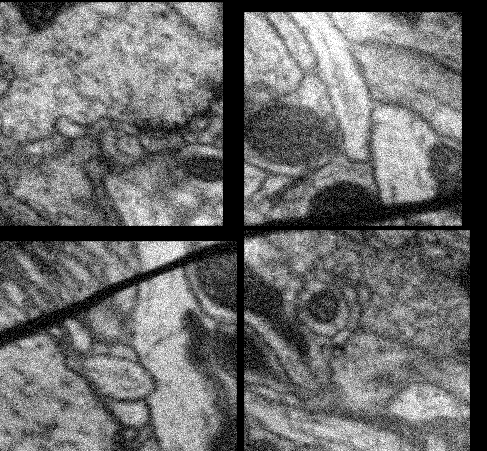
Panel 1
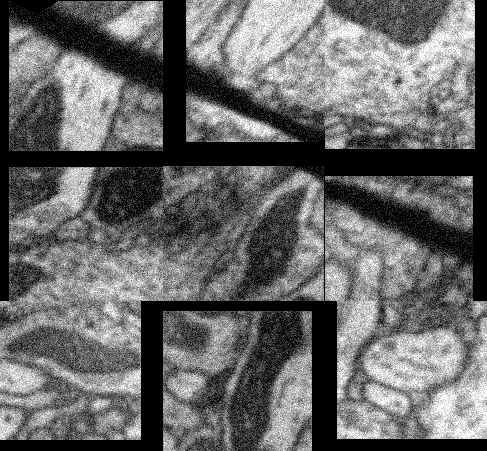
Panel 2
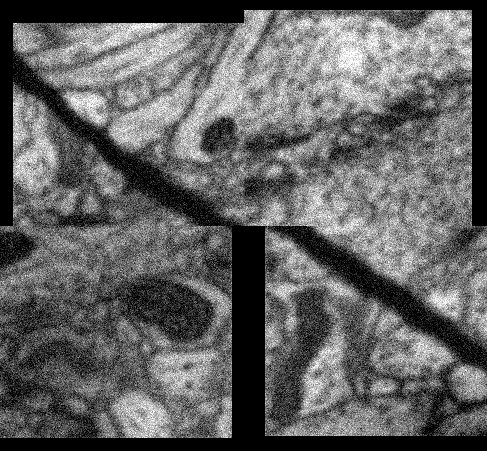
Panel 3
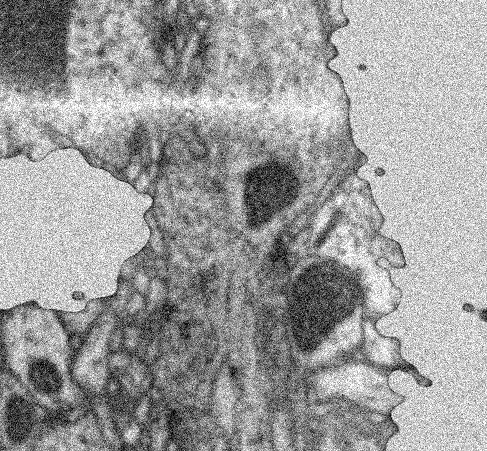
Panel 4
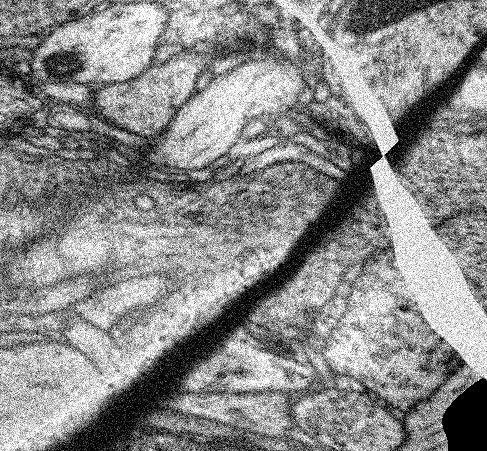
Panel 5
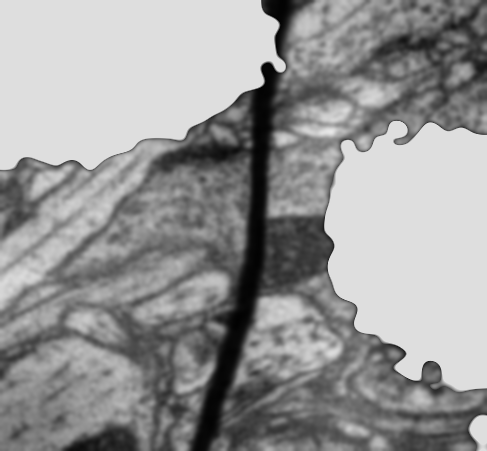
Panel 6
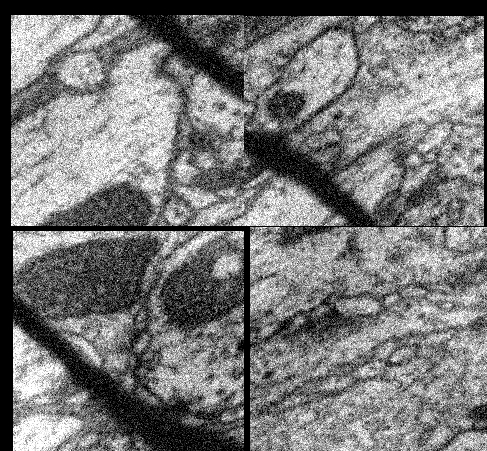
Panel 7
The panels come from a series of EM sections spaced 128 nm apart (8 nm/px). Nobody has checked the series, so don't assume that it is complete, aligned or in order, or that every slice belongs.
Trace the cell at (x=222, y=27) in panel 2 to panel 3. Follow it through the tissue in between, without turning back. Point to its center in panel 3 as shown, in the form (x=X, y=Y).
(x=131, y=135)

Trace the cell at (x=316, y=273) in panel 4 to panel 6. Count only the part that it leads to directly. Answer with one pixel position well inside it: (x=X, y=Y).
(x=196, y=364)

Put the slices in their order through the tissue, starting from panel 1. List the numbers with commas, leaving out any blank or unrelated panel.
1, 2, 3, 4, 5, 6, 7

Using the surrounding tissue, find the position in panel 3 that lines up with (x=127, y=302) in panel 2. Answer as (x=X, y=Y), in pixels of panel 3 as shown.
(x=132, y=298)

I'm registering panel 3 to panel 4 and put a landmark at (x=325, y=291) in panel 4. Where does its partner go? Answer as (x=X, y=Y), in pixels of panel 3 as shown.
(x=181, y=315)

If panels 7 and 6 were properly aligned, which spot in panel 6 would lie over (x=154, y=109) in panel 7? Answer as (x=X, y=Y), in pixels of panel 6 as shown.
(x=155, y=345)

